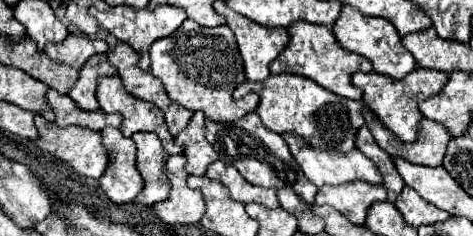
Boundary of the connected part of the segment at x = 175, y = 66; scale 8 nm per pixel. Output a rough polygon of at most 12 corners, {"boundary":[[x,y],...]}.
{"boundary":[[185,19],[151,45],[173,101],[237,121],[259,95],[231,97],[245,73],[227,25]]}

